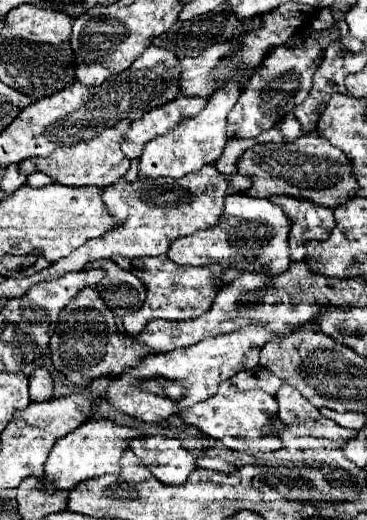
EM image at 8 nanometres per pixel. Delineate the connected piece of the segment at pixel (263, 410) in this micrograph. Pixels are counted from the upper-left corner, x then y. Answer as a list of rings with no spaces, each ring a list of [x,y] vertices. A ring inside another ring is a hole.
[[[224,380],[220,382],[216,396],[210,396],[208,400],[178,412],[178,418],[184,424],[202,430],[210,438],[224,442],[232,450],[246,450],[250,454],[256,454],[256,452],[270,452],[282,446],[280,438],[276,434],[270,434],[268,430],[268,420],[270,416],[276,414],[276,410],[278,410],[278,402],[272,394],[260,390],[240,392],[232,384],[232,380]]]

